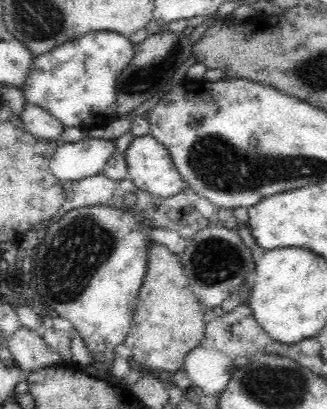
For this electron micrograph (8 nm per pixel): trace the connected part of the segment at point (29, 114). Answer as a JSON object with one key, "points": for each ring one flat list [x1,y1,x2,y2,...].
{"points":[[27,102,25,111,20,115,20,118,27,131,36,138,55,140,61,143,65,126,47,110]]}

